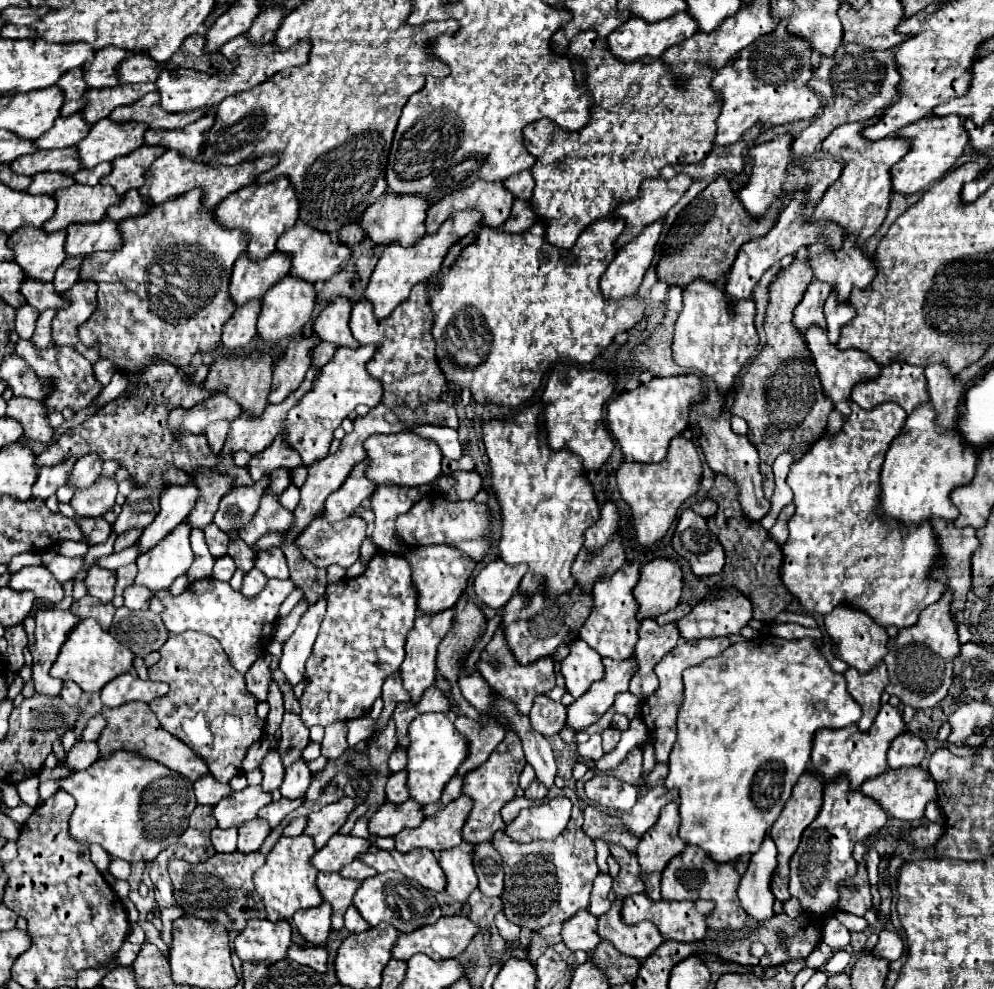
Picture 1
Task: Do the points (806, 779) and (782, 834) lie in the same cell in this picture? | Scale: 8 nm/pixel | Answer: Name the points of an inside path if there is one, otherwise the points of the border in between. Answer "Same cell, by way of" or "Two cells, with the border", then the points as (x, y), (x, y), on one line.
Same cell, by way of (791, 831)

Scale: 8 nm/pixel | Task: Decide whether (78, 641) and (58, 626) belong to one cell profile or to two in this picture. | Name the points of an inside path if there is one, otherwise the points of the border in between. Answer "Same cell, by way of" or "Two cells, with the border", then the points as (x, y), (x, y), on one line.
Two cells, with the border (63, 681), (52, 677), (50, 669), (55, 663), (63, 644), (66, 644), (67, 638), (75, 629), (75, 626), (78, 626), (82, 620)

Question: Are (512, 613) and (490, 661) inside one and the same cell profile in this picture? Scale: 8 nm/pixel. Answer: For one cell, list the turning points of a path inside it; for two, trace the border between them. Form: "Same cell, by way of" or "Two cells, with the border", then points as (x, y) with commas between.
Two cells, with the border (499, 628), (504, 631), (504, 639), (507, 639), (512, 655), (515, 655), (515, 658), (521, 664), (533, 663)

